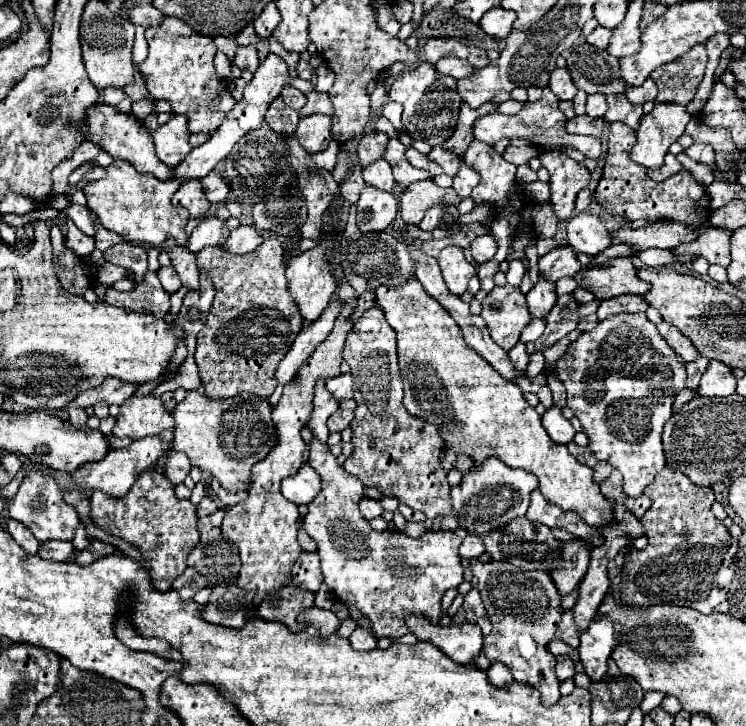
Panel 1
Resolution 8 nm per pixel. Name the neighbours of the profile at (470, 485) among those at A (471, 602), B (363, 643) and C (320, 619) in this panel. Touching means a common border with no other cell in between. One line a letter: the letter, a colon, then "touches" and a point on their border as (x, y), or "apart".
A: apart
B: apart
C: apart

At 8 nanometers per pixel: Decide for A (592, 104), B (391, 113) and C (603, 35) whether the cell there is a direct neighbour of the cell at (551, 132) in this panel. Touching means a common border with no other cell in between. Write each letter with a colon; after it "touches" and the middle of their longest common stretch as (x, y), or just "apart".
A: apart
B: apart
C: apart

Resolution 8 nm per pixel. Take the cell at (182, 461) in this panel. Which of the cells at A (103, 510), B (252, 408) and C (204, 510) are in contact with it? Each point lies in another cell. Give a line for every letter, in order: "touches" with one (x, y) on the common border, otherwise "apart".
A: touches (167, 477)
B: touches (185, 454)
C: apart

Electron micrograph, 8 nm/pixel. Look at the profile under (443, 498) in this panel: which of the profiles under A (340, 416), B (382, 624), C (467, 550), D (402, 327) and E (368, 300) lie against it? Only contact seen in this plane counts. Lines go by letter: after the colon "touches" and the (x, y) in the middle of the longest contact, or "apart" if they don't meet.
A: touches (352, 418)
B: touches (354, 475)
C: apart
D: touches (402, 380)
E: touches (363, 313)

